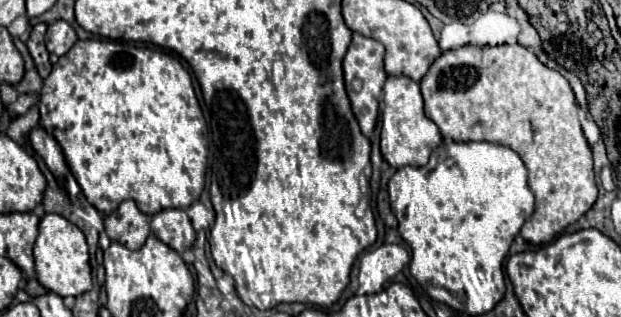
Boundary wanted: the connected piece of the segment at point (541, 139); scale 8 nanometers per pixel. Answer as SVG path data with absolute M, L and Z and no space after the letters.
M500 44L500 46L486 46L486 48L478 48L478 46L462 46L462 48L456 48L456 50L448 50L444 52L428 70L428 74L424 76L424 80L420 82L420 88L422 88L422 96L424 96L424 112L426 116L440 128L444 140L454 140L454 142L492 142L492 144L500 144L500 146L508 146L512 148L520 158L522 162L526 164L526 170L528 170L528 188L534 192L536 196L536 210L534 214L524 222L522 230L520 230L520 236L530 242L530 244L550 244L566 226L574 224L582 214L586 214L592 204L596 202L596 196L598 196L598 188L596 188L596 182L594 182L594 170L592 170L592 152L590 152L590 146L584 138L584 132L580 128L580 120L578 120L578 106L576 106L576 100L574 100L574 92L568 84L568 80L564 76L560 76L556 70L540 64L540 60L524 46L520 44Z

